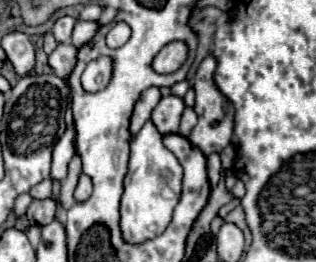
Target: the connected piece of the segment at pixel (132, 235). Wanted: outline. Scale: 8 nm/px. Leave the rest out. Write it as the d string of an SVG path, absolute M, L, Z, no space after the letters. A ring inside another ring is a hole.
M148 120L142 130L130 142L130 164L124 186L124 196L120 204L120 226L126 242L144 242L150 240L170 224L172 210L178 204L182 192L182 166L178 158L166 150L162 144L162 134L158 134L152 120Z

